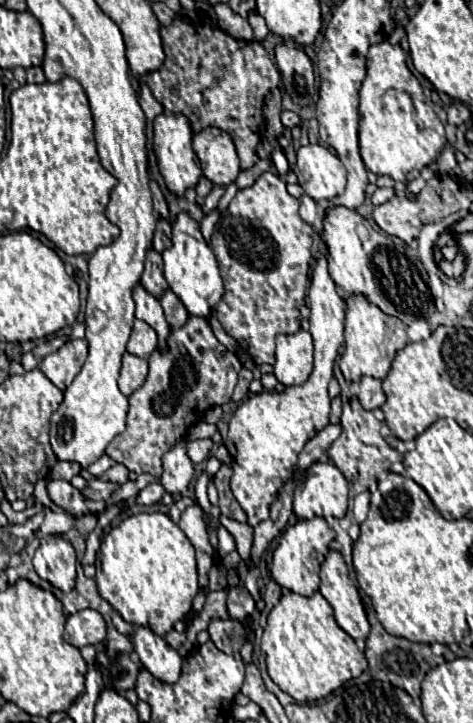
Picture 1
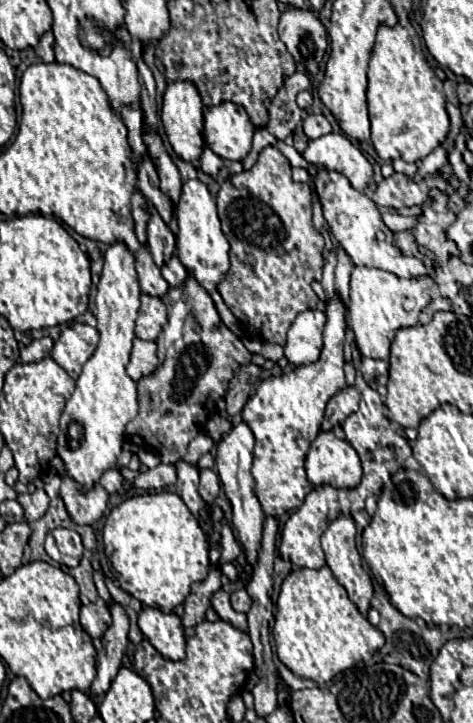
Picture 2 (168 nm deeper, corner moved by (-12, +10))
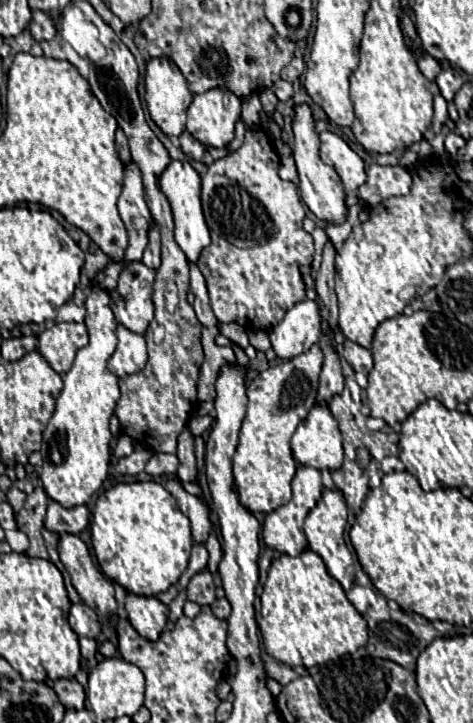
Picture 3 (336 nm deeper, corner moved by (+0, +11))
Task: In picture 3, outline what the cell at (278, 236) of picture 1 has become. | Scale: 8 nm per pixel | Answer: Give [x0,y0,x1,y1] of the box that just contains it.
[198,128,314,330]

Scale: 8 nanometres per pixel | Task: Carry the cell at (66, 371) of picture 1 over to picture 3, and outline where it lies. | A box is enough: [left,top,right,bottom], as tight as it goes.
[38,322,86,374]

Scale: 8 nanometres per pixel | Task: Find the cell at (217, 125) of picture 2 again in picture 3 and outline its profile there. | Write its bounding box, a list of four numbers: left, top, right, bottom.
[186,88,242,148]

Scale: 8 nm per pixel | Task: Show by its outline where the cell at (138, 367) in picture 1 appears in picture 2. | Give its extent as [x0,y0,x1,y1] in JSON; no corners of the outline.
[126,339,158,381]

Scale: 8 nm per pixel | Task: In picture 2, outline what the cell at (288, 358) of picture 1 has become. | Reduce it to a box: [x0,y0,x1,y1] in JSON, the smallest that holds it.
[284,311,326,365]

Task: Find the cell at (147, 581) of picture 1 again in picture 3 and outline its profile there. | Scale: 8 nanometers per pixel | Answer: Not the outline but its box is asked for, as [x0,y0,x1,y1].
[90,480,192,596]

